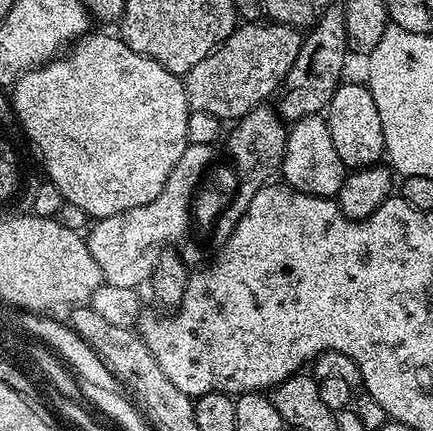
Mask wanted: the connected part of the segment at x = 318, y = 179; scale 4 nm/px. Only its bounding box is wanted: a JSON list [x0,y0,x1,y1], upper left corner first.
[280,114,346,199]

